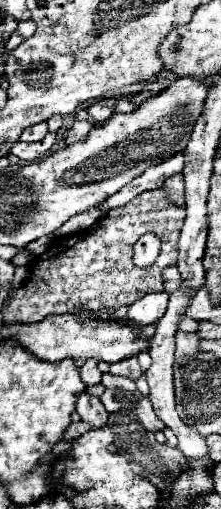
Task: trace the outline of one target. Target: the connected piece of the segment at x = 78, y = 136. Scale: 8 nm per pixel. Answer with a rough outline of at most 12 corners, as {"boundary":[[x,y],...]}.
{"boundary":[[74,121],[68,131],[66,143],[84,141],[92,123]]}

